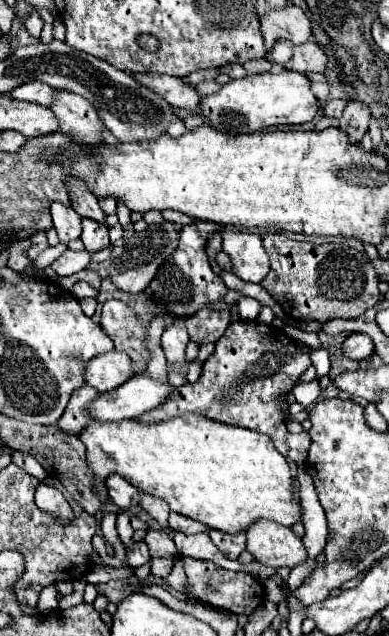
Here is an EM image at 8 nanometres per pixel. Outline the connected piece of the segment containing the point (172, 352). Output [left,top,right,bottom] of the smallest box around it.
[161,320,189,364]

